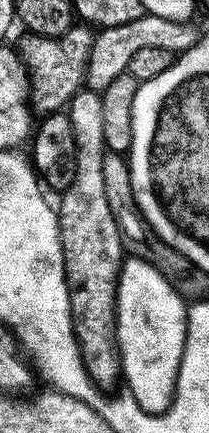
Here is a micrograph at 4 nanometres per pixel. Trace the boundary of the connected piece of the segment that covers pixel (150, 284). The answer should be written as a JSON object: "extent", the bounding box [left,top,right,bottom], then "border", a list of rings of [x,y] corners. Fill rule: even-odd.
{"extent":[114,257,188,414],"border":[[[127,257],[118,275],[118,300],[114,337],[120,359],[121,377],[126,377],[128,393],[150,414],[170,407],[178,383],[178,369],[186,347],[188,306],[183,295],[152,264],[143,258]]]}

